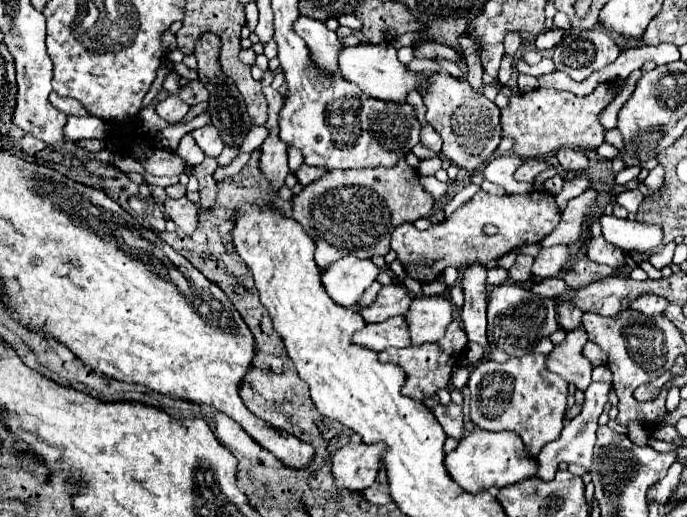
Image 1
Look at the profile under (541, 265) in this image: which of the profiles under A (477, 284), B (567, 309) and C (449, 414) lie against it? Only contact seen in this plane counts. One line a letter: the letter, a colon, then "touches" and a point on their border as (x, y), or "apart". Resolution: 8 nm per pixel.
A: apart
B: apart
C: apart

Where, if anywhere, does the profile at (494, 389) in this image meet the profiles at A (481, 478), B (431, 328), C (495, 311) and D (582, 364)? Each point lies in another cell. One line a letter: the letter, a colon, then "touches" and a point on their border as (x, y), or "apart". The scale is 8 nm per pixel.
A: touches (511, 431)
B: apart
C: touches (507, 359)
D: touches (555, 373)

